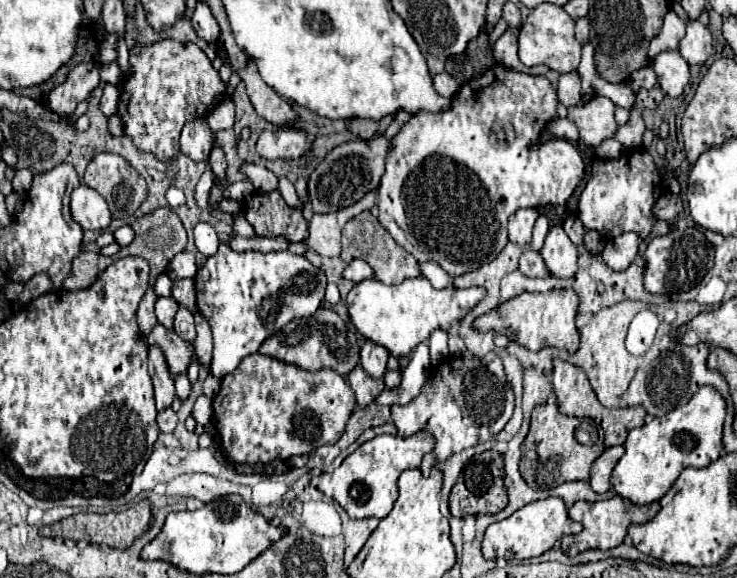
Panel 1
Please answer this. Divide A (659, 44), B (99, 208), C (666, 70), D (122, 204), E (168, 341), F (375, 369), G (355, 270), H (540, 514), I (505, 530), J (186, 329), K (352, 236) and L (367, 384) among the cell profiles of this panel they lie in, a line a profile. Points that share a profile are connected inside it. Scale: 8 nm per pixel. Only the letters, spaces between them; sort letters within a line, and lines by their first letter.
A
B
C
D
E
F
G
H I
J
K
L

